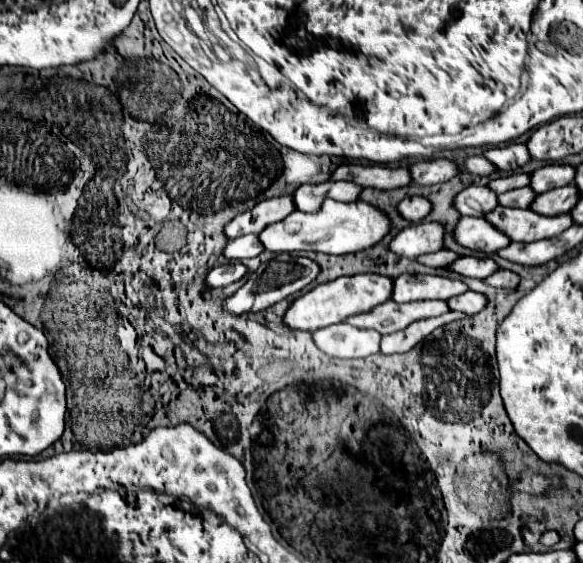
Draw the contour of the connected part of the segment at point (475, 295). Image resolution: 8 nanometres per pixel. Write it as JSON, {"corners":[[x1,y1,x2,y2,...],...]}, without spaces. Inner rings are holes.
{"corners":[[468,290,468,292,460,294,460,296,450,298,448,304,450,304,452,310,458,310,458,312,464,312,464,314,470,314,472,316,472,314,480,312,480,308,484,308,484,304,488,304,488,300,486,300,484,294]]}

